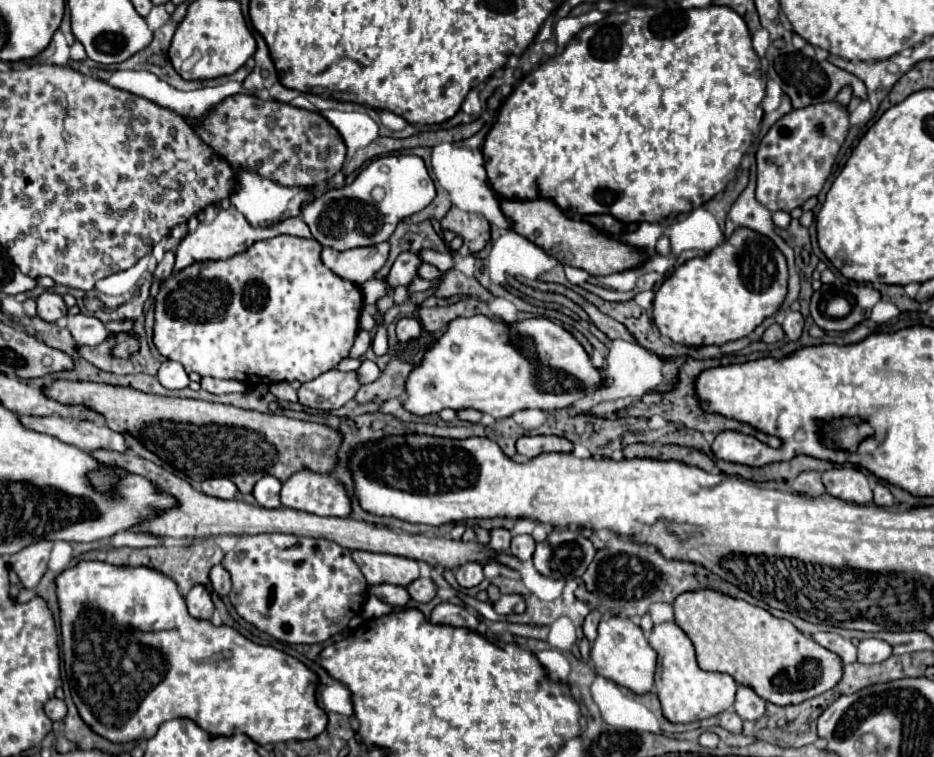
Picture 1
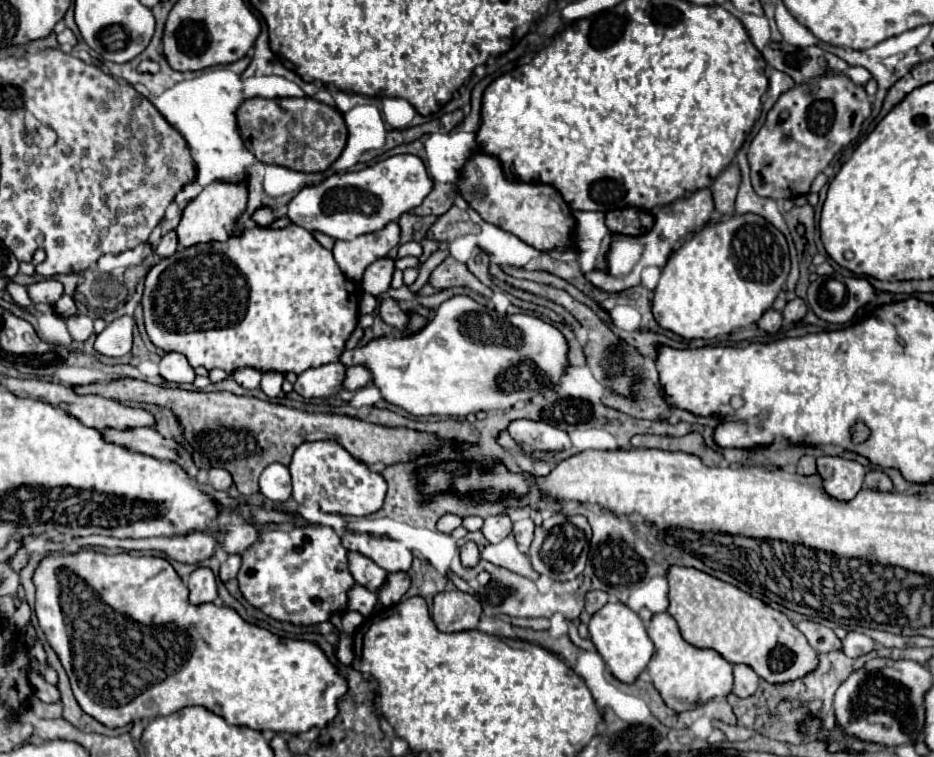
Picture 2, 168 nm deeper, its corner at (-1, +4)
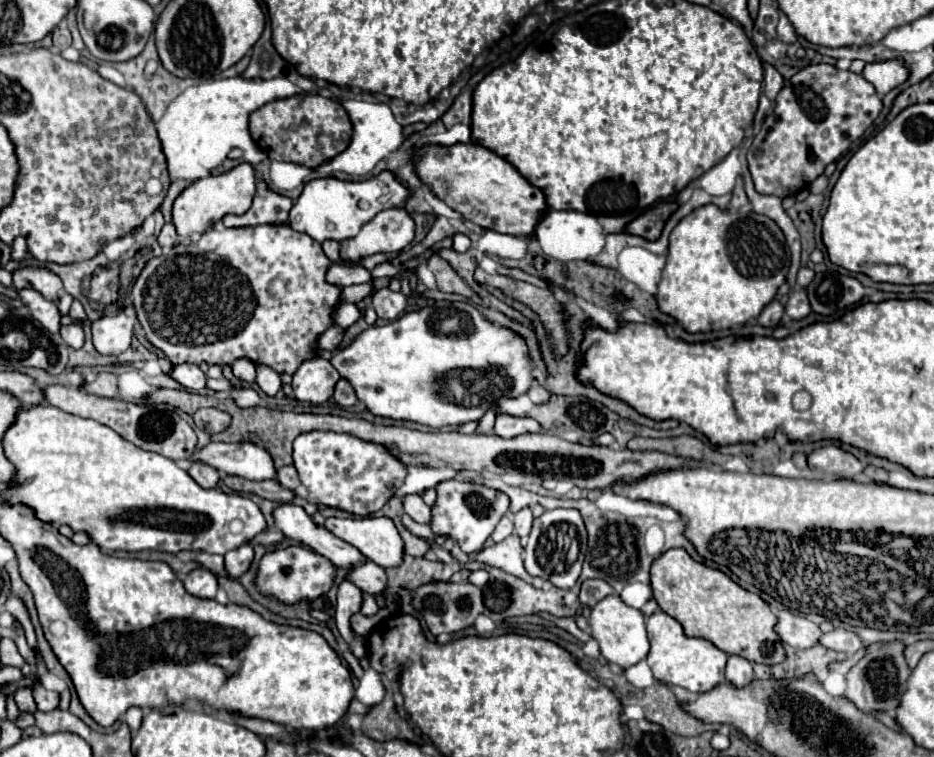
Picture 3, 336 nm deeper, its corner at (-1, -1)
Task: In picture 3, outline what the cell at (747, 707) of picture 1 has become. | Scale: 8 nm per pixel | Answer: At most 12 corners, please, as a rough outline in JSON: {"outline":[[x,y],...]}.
{"outline":[[728,657],[726,679],[734,687],[752,683],[750,661]]}

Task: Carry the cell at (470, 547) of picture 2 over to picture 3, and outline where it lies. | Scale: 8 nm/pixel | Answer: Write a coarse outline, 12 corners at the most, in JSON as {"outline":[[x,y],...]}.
{"outline":[[442,481],[432,531],[476,553],[508,511],[500,491]]}

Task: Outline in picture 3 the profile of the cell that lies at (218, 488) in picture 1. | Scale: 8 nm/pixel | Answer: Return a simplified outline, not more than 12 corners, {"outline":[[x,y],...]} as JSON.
{"outline":[[192,463],[188,475],[206,489],[214,489],[220,473],[202,463]]}

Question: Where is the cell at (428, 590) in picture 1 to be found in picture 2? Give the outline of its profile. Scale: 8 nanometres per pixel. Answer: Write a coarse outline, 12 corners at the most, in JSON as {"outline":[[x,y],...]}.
{"outline":[[404,572],[388,574],[386,582],[376,590],[384,606],[402,600],[410,578]]}

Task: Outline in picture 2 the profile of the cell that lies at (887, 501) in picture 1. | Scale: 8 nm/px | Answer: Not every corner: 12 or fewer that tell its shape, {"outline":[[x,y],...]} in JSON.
{"outline":[[870,470],[864,486],[892,490],[892,480],[882,470]]}

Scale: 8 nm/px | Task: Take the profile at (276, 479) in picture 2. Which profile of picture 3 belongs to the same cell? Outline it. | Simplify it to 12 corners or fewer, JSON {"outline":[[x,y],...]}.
{"outline":[[280,467],[276,481],[284,489],[296,489],[300,485],[296,469]]}

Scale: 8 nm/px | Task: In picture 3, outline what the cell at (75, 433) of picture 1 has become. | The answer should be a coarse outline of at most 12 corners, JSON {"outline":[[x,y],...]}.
{"outline":[[208,443],[190,461],[250,481],[276,477],[252,443]]}

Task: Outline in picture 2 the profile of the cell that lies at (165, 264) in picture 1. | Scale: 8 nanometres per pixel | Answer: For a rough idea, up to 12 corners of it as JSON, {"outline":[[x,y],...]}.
{"outline":[[170,230],[162,236],[156,252],[168,258],[178,246],[176,232]]}

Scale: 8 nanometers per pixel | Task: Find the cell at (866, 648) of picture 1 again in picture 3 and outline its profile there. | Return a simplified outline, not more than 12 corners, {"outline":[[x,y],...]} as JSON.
{"outline":[[848,629],[824,633],[820,645],[842,653],[864,647],[858,635]]}

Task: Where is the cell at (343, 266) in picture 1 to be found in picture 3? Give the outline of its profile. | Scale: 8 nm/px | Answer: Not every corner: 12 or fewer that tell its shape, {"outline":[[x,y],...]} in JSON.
{"outline":[[386,209],[340,243],[340,261],[400,253],[414,237],[404,209]]}

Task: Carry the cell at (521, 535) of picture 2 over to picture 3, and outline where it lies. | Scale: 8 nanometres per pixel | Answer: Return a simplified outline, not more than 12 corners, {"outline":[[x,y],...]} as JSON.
{"outline":[[522,509],[514,515],[514,531],[522,541],[532,527],[532,511]]}

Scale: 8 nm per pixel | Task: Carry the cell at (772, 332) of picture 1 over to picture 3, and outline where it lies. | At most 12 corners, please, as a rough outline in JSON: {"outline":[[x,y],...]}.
{"outline":[[778,301],[766,305],[758,323],[762,327],[778,327],[784,307]]}

